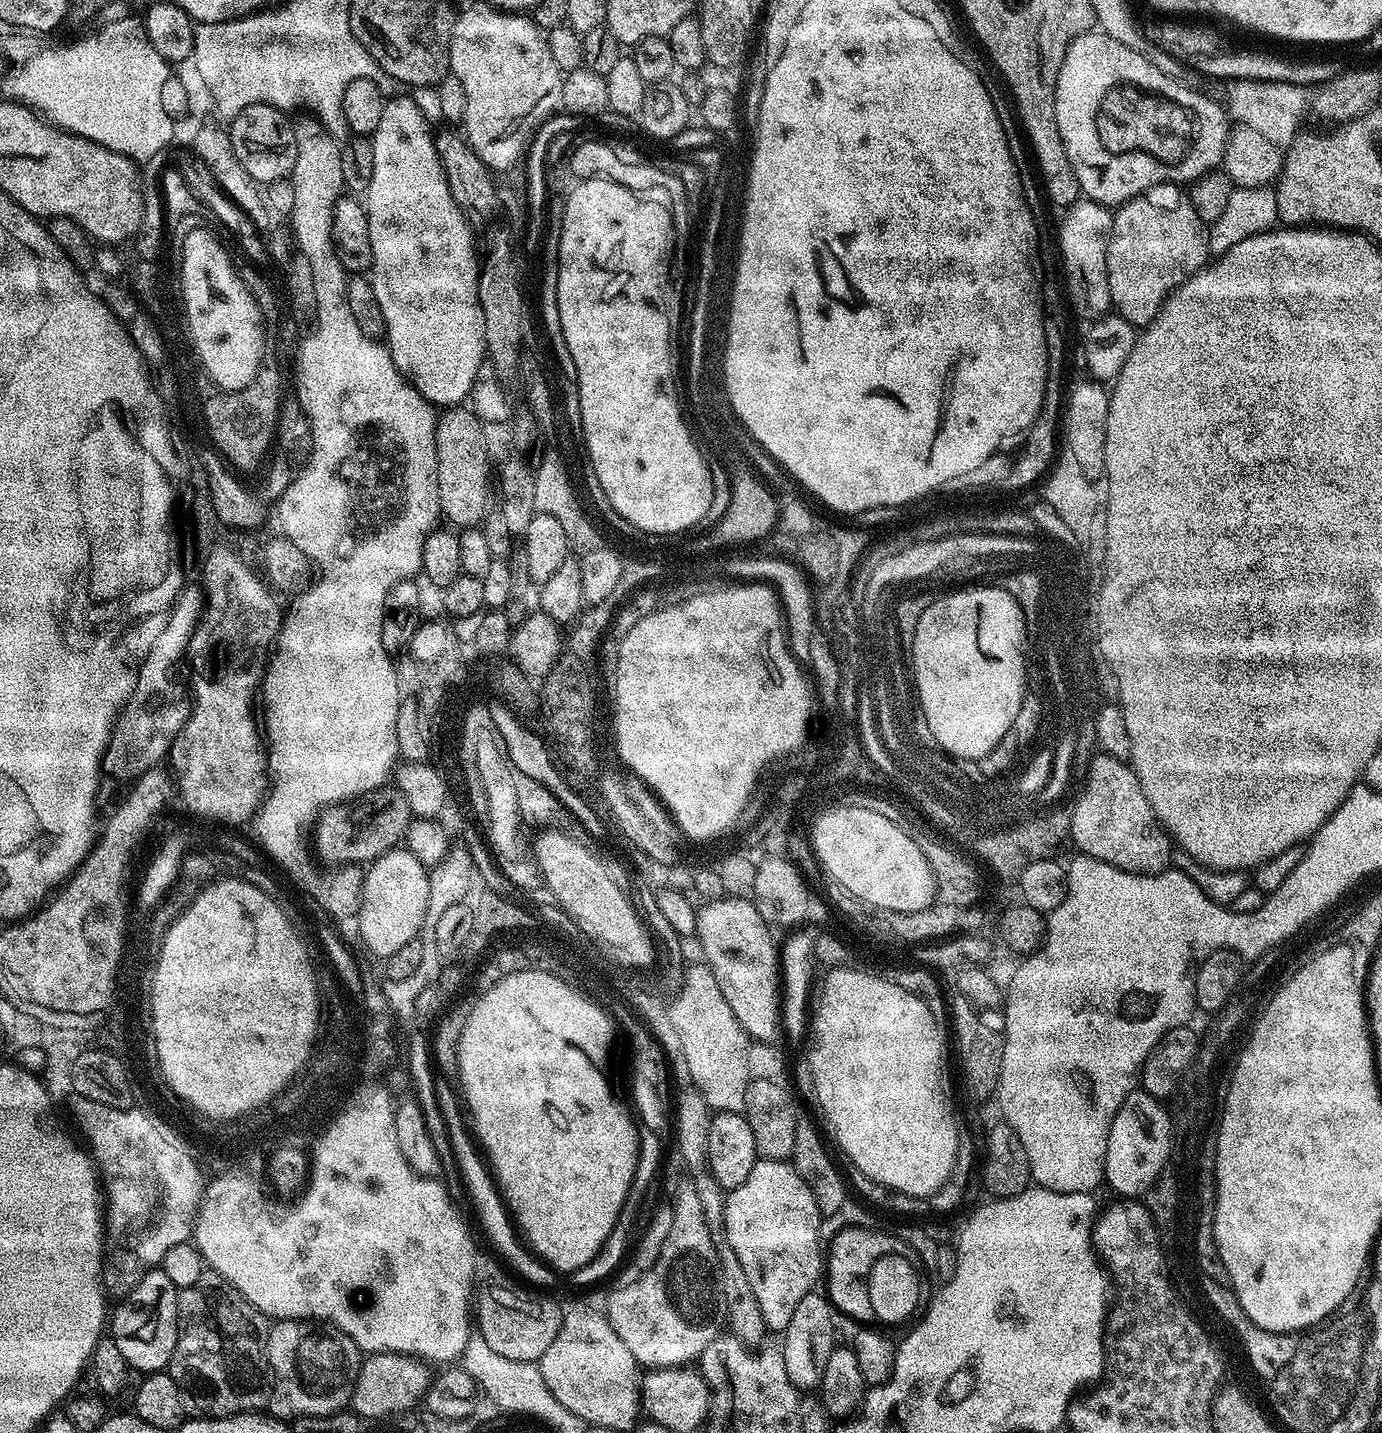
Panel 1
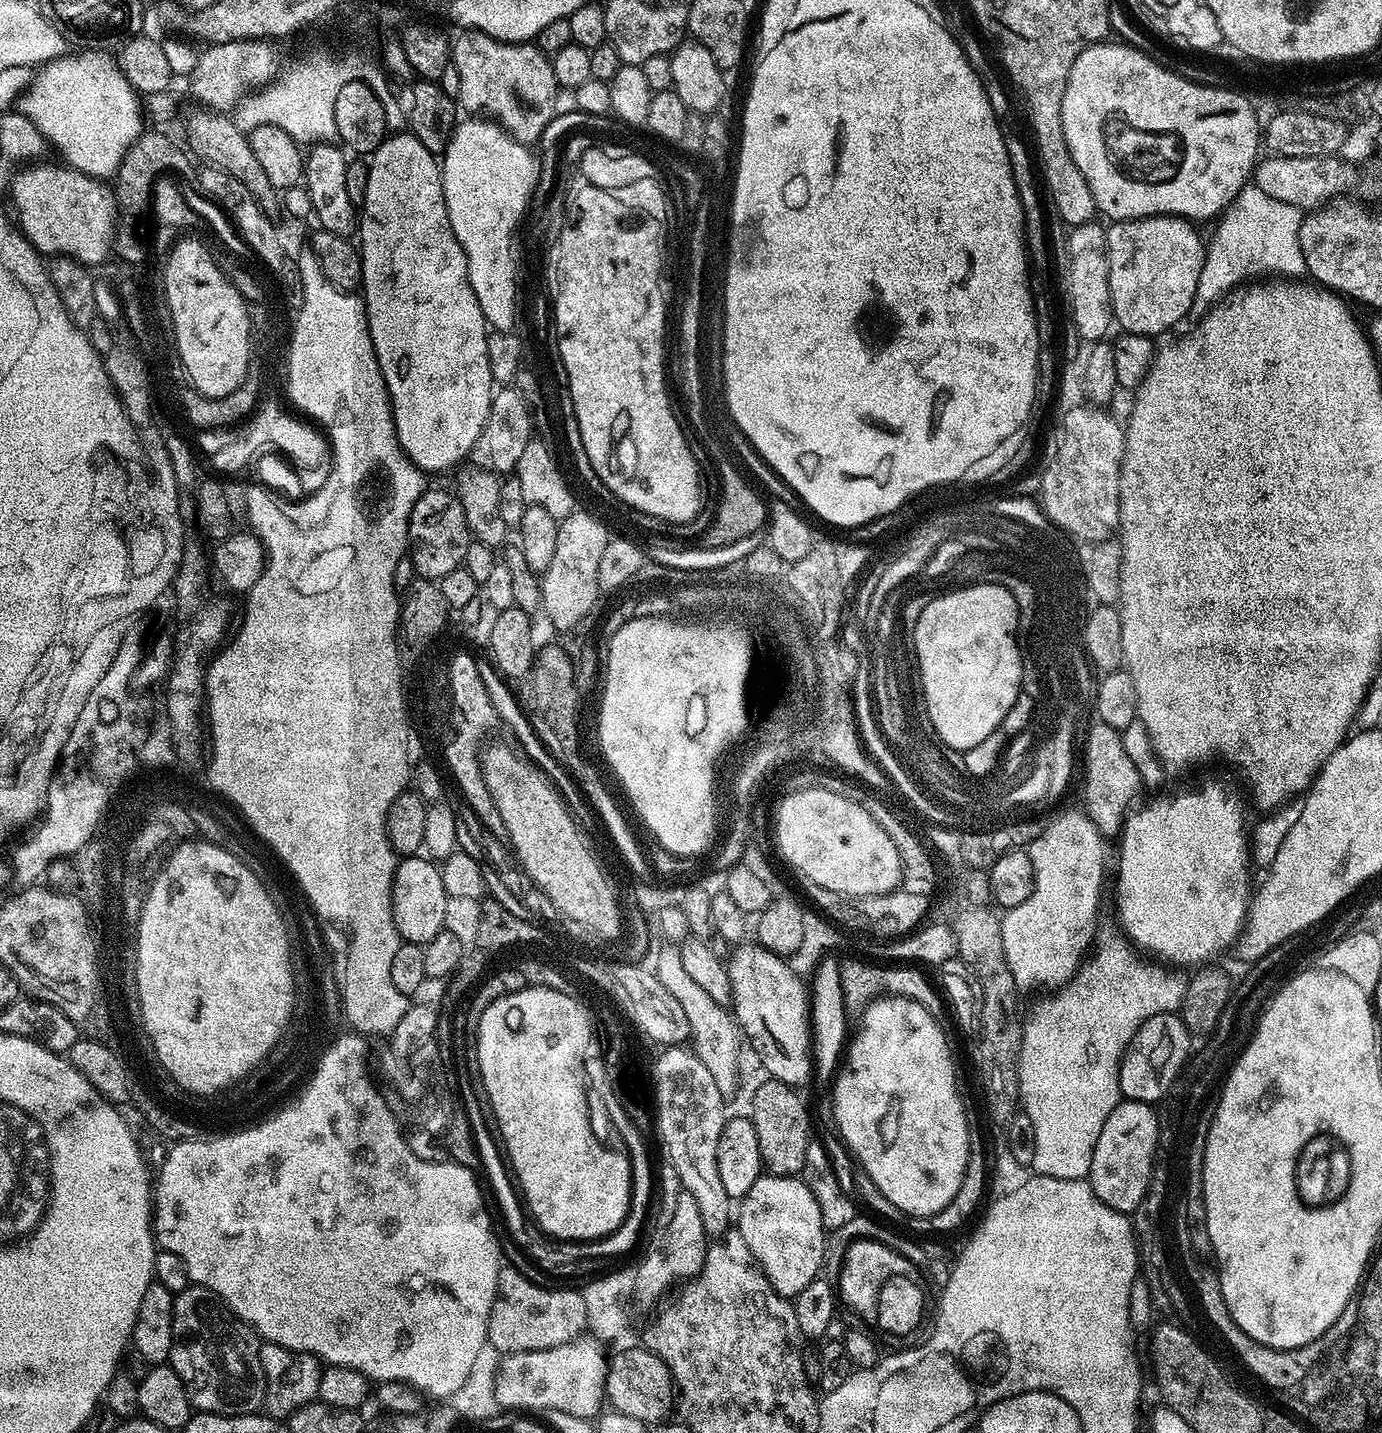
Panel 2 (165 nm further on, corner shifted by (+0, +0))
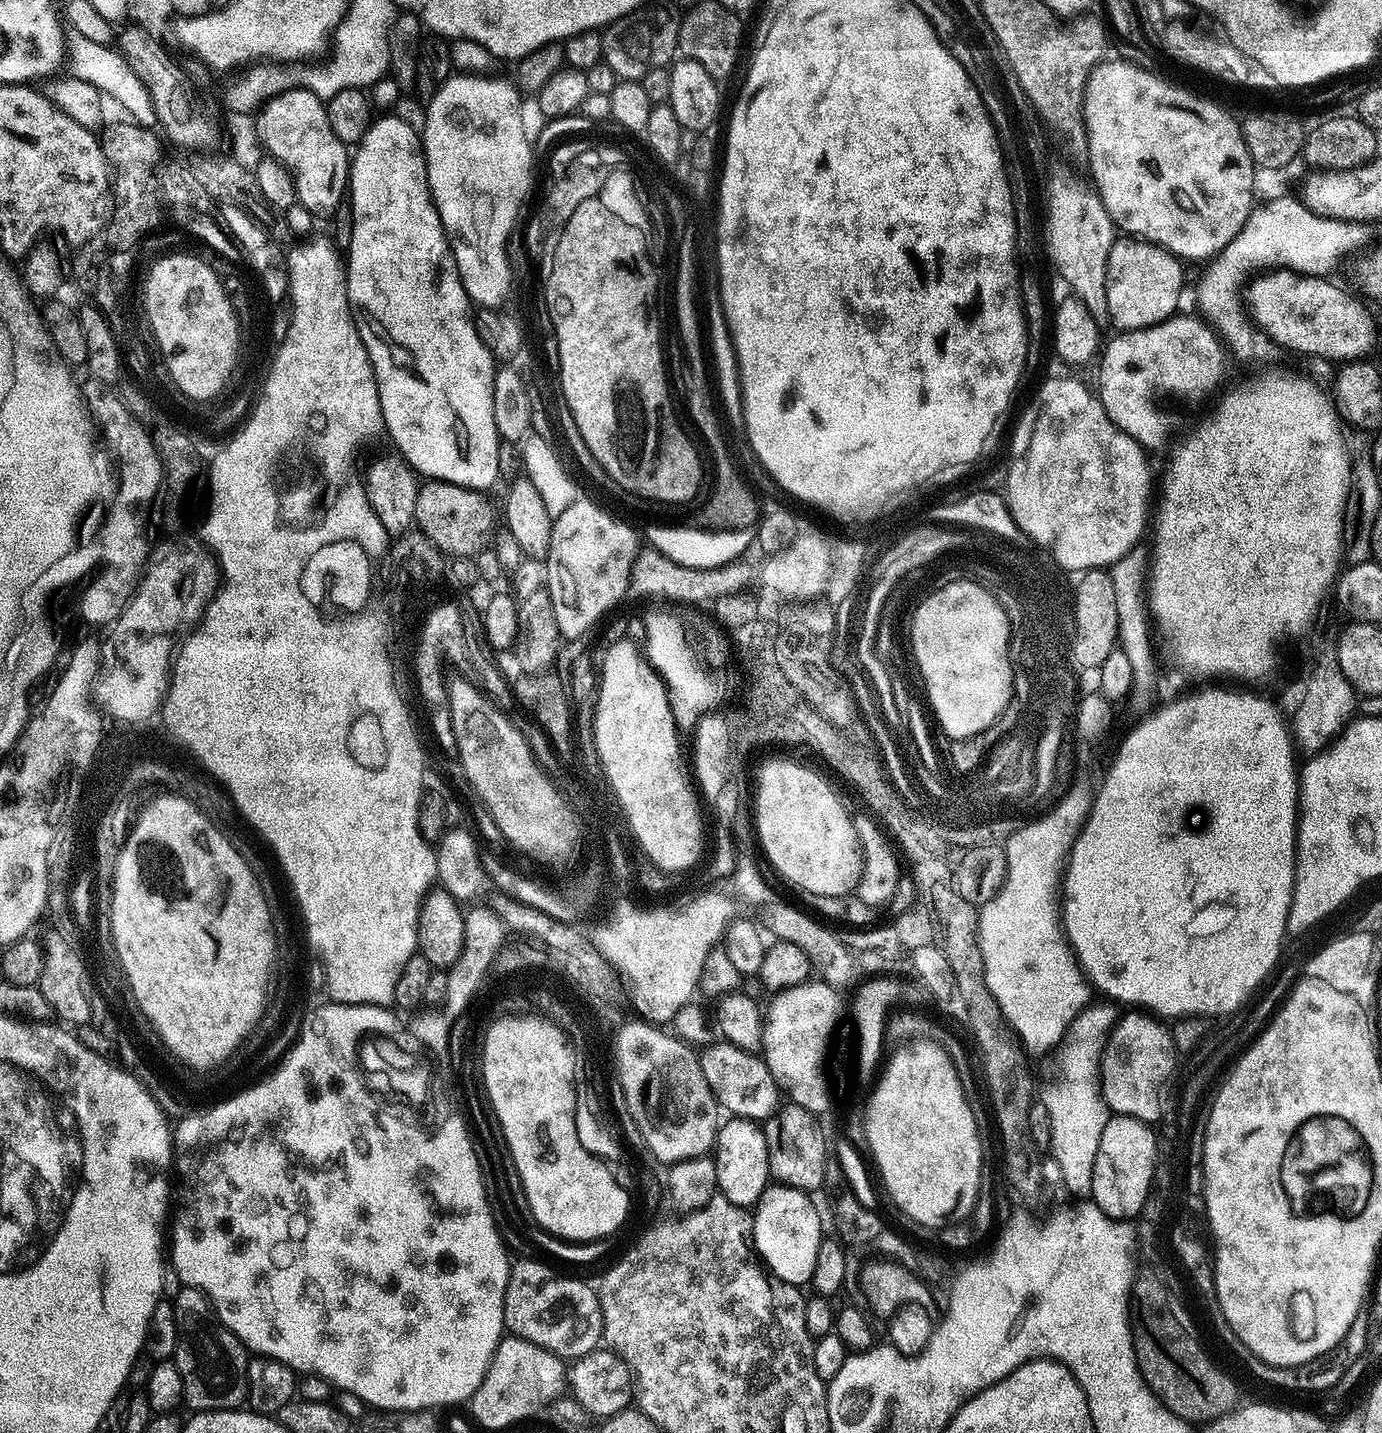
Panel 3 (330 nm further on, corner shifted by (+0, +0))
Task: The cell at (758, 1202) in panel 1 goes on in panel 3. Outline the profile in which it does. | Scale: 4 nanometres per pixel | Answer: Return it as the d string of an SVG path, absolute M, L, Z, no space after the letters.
M773 1183L754 1205L752 1212L752 1243L763 1267L782 1282L804 1286L811 1281L818 1262L818 1246L826 1232L820 1225L820 1212L811 1195L797 1188Z

